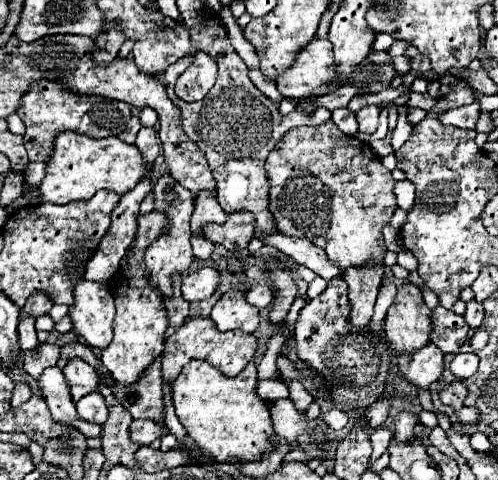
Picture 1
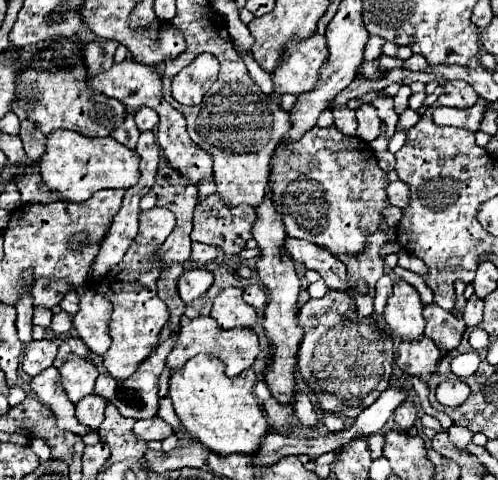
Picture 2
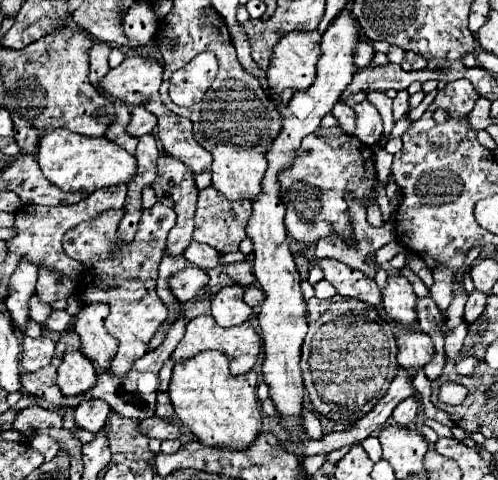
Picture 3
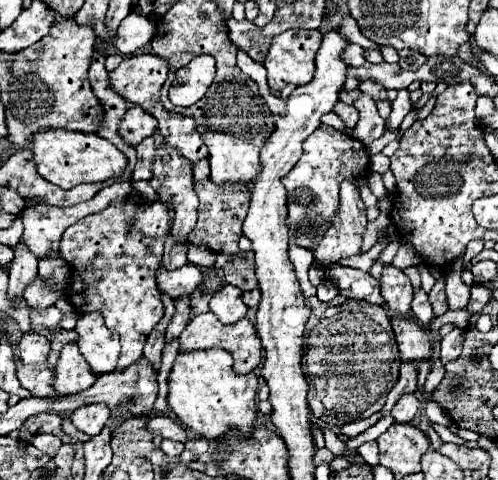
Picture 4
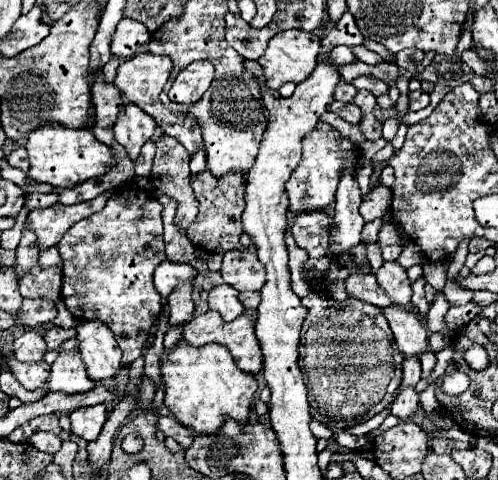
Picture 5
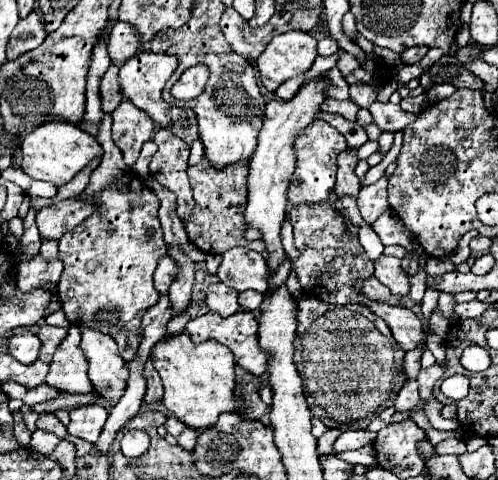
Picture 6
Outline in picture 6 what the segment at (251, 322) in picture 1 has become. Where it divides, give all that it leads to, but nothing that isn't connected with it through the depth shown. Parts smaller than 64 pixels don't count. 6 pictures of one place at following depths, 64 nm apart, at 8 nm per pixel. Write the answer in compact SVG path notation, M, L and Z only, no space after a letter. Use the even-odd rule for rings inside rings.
M222 282L218 284L212 284L206 292L206 304L210 310L218 312L220 316L228 318L232 314L236 314L236 310L240 310L240 304L238 304L238 292Z

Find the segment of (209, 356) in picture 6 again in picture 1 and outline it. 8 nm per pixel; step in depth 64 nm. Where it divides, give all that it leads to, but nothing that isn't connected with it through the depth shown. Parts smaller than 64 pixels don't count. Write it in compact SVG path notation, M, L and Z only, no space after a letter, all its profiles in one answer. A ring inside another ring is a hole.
M192 360L182 368L180 376L172 384L172 402L178 420L202 454L214 458L216 462L230 462L232 458L240 462L254 462L262 458L264 452L278 448L278 442L272 440L274 426L270 402L262 400L256 388L258 378L254 362L248 362L234 378L224 376L218 368L204 360Z

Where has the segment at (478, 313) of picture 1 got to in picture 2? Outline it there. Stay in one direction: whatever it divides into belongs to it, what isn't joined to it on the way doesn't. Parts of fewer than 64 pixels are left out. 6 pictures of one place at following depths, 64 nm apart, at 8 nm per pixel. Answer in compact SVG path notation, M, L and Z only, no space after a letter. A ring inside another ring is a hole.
M472 296L464 310L464 322L468 328L476 328L482 322L482 300Z

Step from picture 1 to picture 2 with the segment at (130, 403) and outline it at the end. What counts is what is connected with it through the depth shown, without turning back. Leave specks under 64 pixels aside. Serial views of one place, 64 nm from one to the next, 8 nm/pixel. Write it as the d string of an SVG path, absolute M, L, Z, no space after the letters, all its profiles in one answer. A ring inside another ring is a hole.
M176 332L166 340L162 342L156 352L152 356L148 356L148 360L144 360L140 364L140 368L126 380L116 380L112 378L110 374L100 374L98 380L96 380L96 388L94 388L94 394L102 396L104 400L108 402L114 402L116 408L120 410L122 416L126 418L134 418L134 420L142 420L142 418L154 418L156 412L158 412L158 376L160 372L164 370L164 362L166 362L166 356L168 352L172 350L174 346L174 340L176 340Z

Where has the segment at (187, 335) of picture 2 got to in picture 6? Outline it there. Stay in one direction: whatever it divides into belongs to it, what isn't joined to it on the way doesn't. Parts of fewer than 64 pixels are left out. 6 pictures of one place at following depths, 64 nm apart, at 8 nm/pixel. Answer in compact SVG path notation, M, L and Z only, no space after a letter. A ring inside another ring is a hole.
M208 312L204 316L198 316L194 320L190 320L186 324L186 332L190 334L194 344L206 342L206 340L218 340L220 344L228 346L236 358L236 364L242 366L246 372L252 372L254 376L260 376L266 372L266 362L268 362L268 354L260 348L258 344L258 322L256 316L252 312L236 312L230 318L222 318L218 312Z

